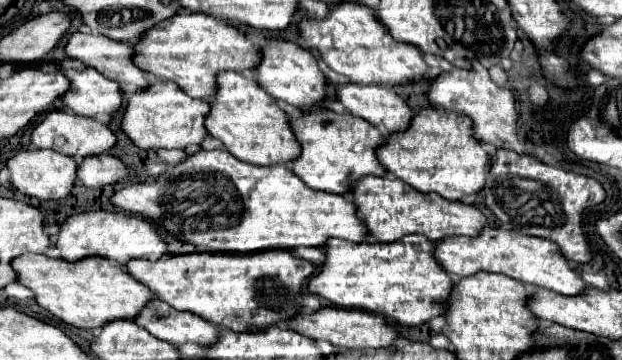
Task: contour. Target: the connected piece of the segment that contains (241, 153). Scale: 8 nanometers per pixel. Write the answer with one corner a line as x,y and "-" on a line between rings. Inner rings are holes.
223,71
217,77
217,95
211,101
211,115
205,119
211,137
217,137
241,161
251,165
283,165
301,155
301,145
291,131
287,113
269,97
259,83
245,73

